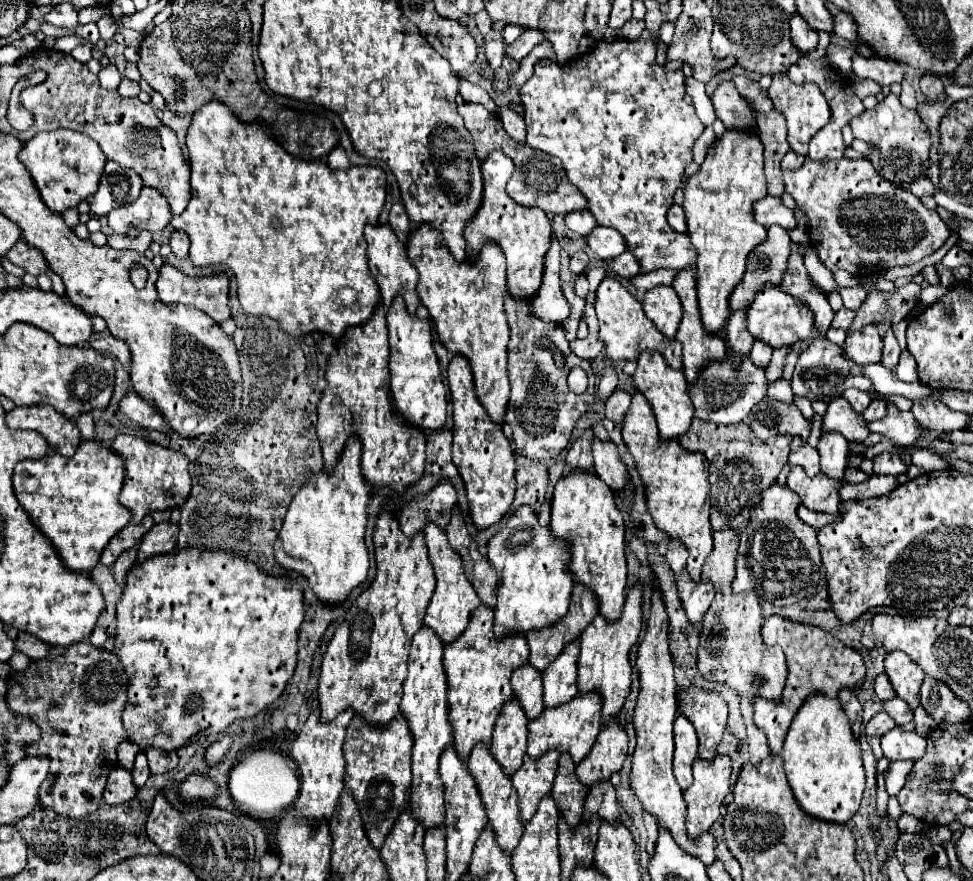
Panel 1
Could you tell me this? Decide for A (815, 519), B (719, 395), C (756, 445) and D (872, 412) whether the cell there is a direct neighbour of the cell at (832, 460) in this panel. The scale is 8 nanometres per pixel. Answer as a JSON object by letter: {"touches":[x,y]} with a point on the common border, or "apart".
{"A":"apart","B":"apart","C":"apart","D":"apart"}

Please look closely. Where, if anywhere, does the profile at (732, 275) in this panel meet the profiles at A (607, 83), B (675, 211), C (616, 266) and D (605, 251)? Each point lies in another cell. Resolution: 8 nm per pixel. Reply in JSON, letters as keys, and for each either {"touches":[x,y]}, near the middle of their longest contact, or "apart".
{"A":{"touches":[693,248]},"B":{"touches":[685,217]},"C":"apart","D":"apart"}

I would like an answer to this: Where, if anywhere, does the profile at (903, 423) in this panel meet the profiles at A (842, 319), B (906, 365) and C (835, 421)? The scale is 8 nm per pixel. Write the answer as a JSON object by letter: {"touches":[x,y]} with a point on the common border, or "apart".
{"A":"apart","B":"apart","C":{"touches":[867,428]}}

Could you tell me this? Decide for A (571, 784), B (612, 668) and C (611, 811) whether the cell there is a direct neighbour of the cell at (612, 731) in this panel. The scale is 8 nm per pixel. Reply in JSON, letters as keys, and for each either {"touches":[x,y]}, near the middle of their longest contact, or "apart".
{"A":{"touches":[579,780]},"B":{"touches":[609,723]},"C":{"touches":[598,782]}}

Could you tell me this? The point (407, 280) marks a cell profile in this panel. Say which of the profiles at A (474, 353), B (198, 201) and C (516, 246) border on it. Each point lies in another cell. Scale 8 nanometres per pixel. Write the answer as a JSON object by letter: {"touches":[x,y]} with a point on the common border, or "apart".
{"A":{"touches":[415,270]},"B":{"touches":[367,261]},"C":"apart"}

